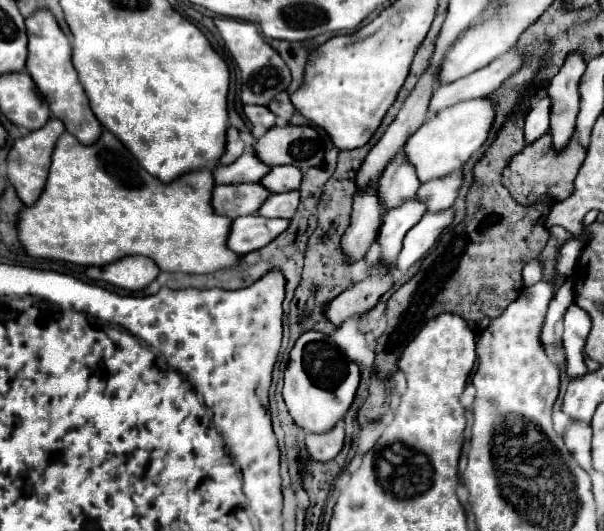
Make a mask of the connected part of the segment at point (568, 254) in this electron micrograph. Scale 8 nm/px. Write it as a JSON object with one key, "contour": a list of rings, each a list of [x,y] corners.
{"contour":[[[571,238],[569,242],[565,242],[565,246],[561,248],[561,258],[557,262],[557,272],[559,274],[565,274],[565,276],[571,276],[577,260],[579,260],[579,254],[581,254],[581,238]]]}

